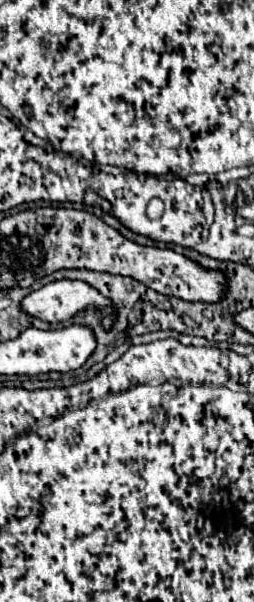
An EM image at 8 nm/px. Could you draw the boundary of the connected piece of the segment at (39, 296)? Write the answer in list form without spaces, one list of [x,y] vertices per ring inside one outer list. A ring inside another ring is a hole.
[[[62,279],[62,281],[54,281],[48,283],[44,287],[40,287],[38,291],[32,291],[30,295],[24,297],[22,301],[22,311],[26,311],[32,317],[38,317],[42,321],[48,323],[60,323],[60,321],[68,321],[72,319],[76,313],[84,311],[84,309],[94,309],[100,315],[100,323],[106,331],[110,331],[116,323],[116,311],[112,301],[108,301],[108,297],[104,297],[100,291],[96,291],[92,285],[84,283],[84,281],[70,281],[70,279]]]

